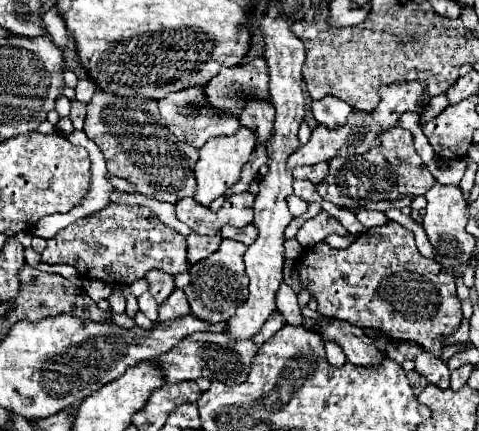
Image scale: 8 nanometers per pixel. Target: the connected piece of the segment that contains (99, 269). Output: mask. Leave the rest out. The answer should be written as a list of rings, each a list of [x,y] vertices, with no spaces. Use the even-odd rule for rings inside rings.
[[[109,204],[97,214],[91,214],[87,218],[81,218],[67,228],[59,230],[55,238],[47,240],[47,248],[43,250],[43,262],[47,264],[71,264],[79,270],[85,278],[99,278],[105,282],[123,282],[131,284],[139,278],[145,278],[149,270],[163,270],[171,276],[189,272],[189,260],[187,260],[187,238],[179,234],[177,230],[165,226],[149,208],[145,206],[129,206],[129,204]]]

